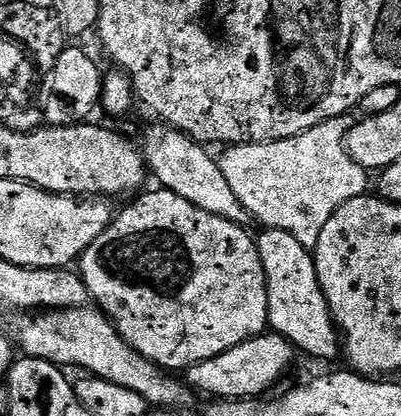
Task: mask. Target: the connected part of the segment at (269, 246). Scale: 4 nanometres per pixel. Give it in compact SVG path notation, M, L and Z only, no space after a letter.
M268 227L256 234L259 259L265 272L265 286L269 299L268 328L292 343L294 350L310 353L321 361L329 361L339 353L339 330L333 319L328 299L319 287L313 254L295 235Z

